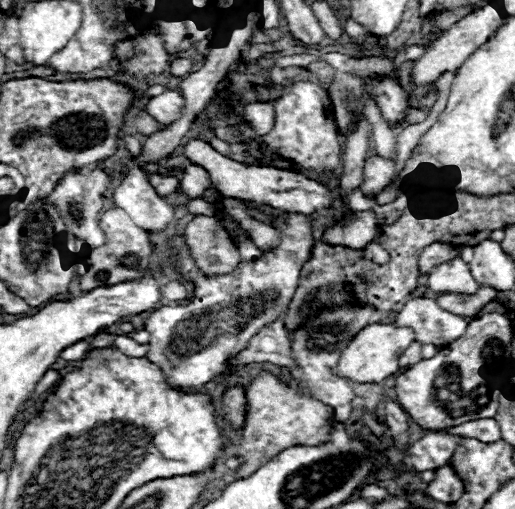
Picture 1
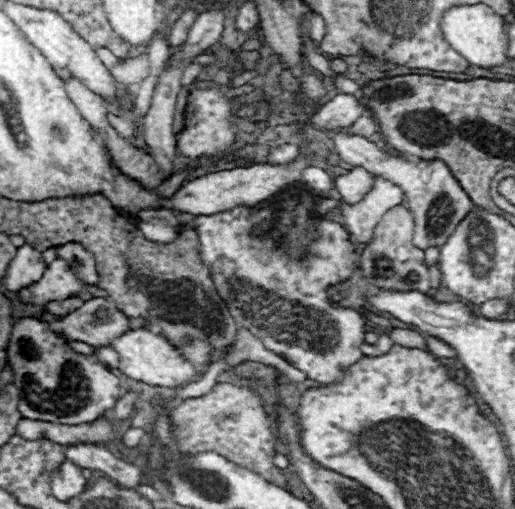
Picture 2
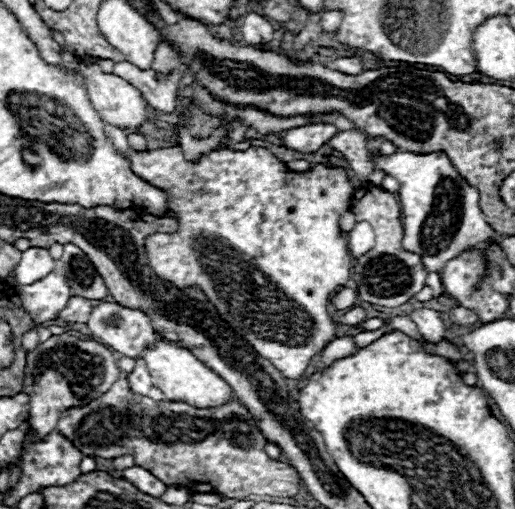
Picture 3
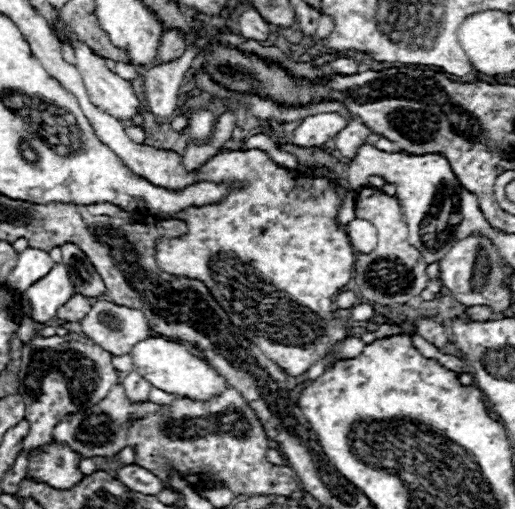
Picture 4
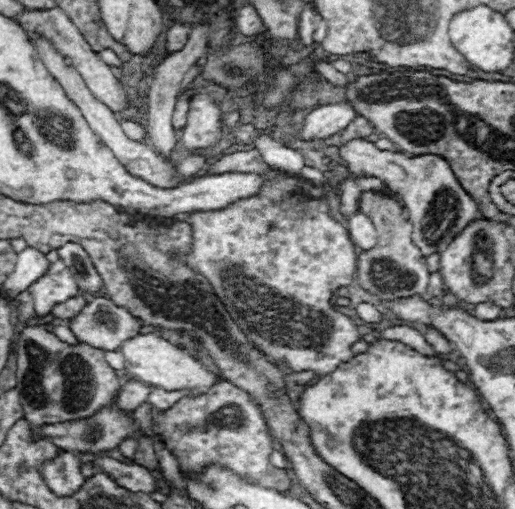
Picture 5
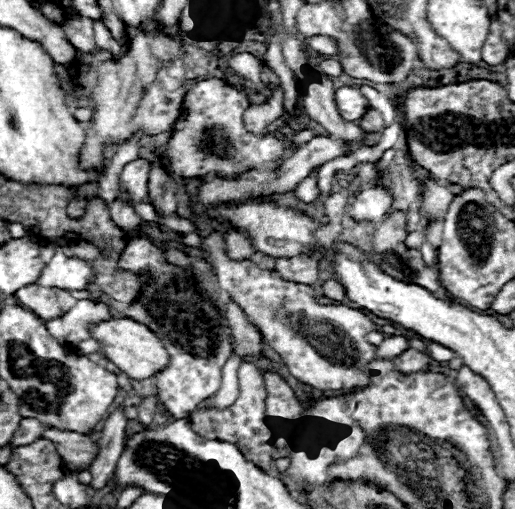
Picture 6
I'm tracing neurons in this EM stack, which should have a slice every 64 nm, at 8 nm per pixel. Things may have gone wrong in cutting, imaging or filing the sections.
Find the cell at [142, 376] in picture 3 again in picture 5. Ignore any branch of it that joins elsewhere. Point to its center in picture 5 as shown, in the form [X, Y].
[135, 393]

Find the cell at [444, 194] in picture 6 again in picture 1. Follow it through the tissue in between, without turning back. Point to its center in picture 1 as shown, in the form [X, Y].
[78, 197]

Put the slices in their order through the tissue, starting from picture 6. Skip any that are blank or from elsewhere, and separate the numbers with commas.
6, 1, 2, 5, 4, 3

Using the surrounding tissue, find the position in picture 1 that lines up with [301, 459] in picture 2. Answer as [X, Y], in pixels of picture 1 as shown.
[213, 459]

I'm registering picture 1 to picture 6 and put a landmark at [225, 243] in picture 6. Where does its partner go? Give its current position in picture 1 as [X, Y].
[289, 243]

